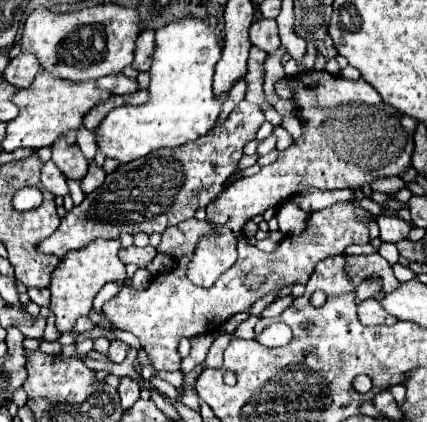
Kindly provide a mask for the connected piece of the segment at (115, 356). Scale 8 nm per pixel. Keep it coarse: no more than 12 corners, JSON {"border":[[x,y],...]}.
{"border":[[112,341],[106,357],[122,363],[130,347],[122,341]]}

